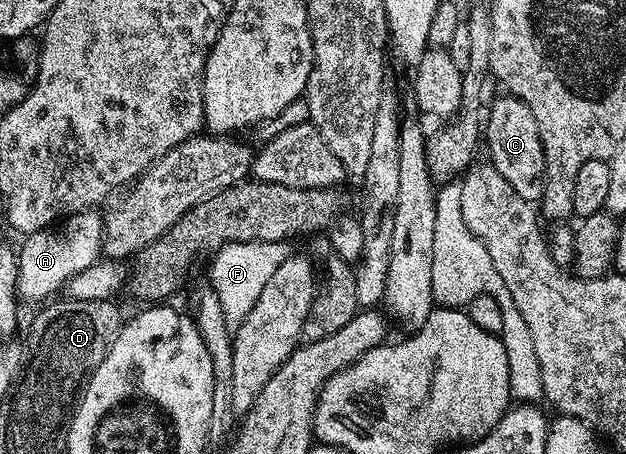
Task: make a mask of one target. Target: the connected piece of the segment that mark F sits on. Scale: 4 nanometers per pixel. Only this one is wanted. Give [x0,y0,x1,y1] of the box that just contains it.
[208,242,291,324]

